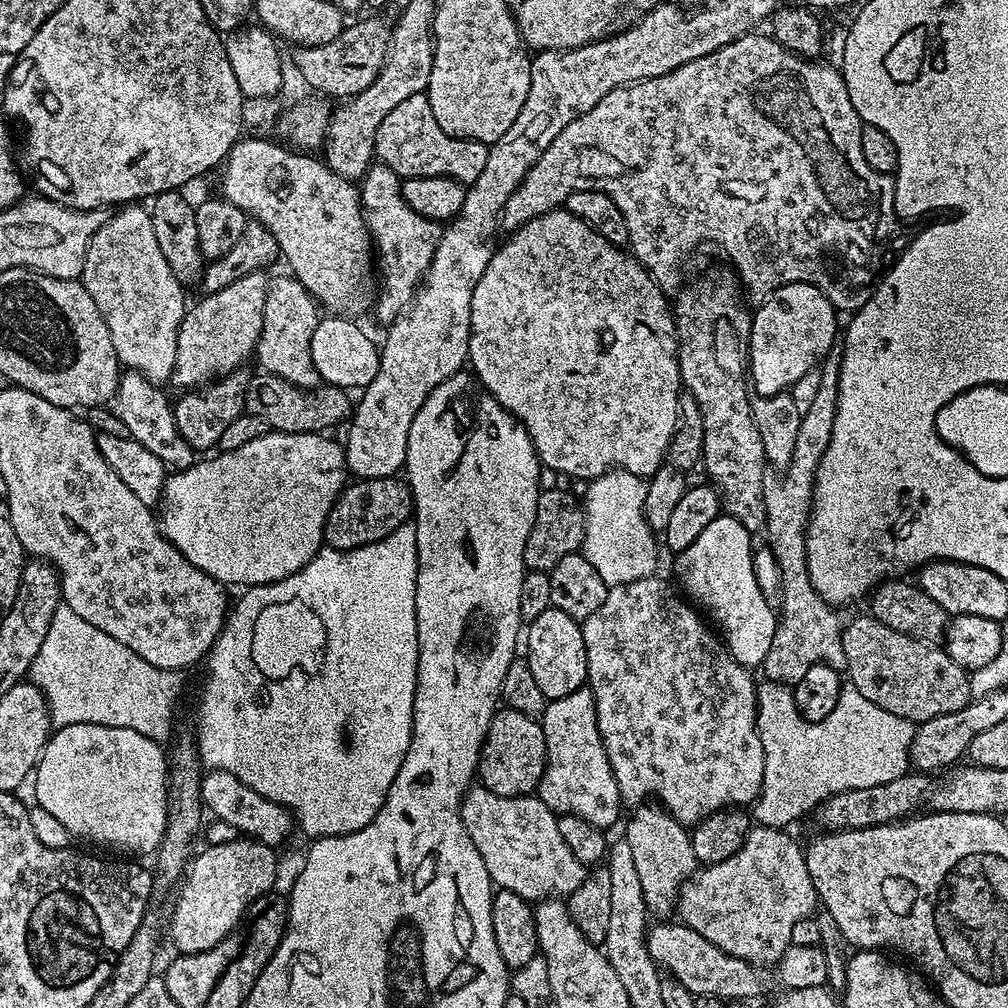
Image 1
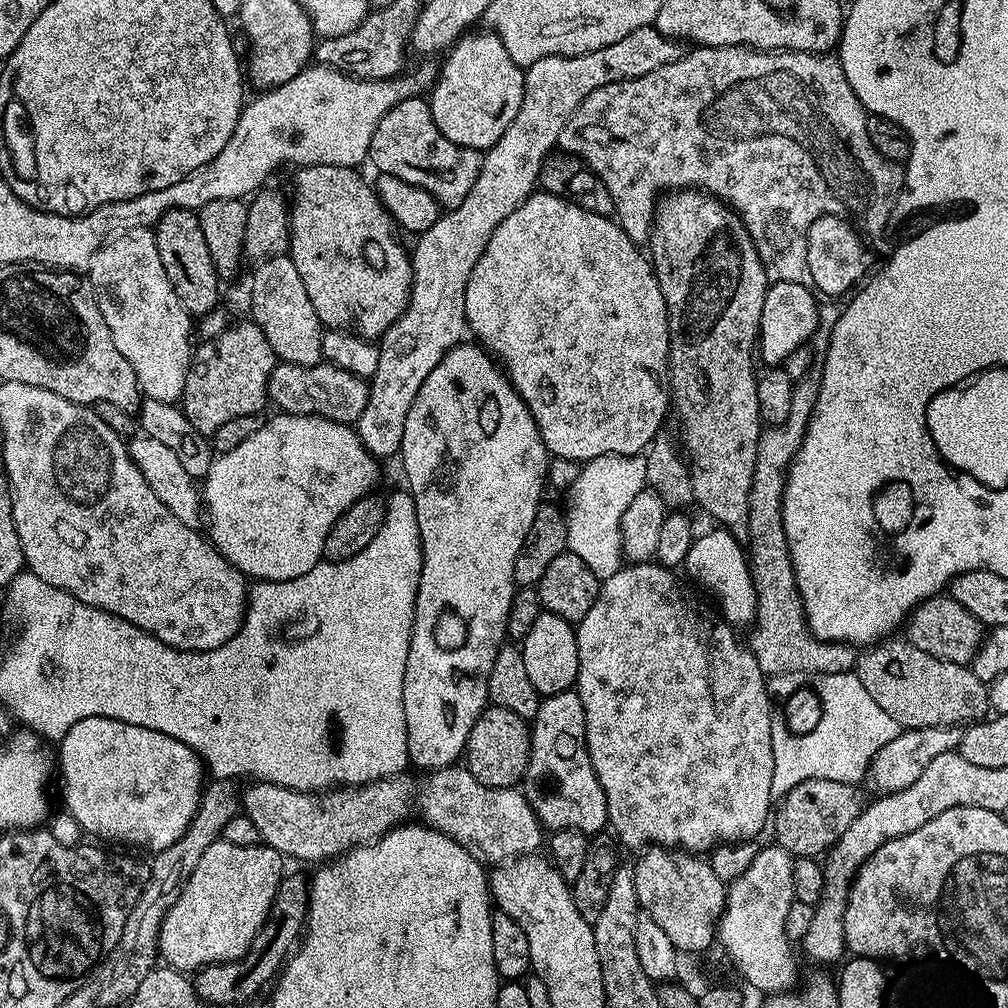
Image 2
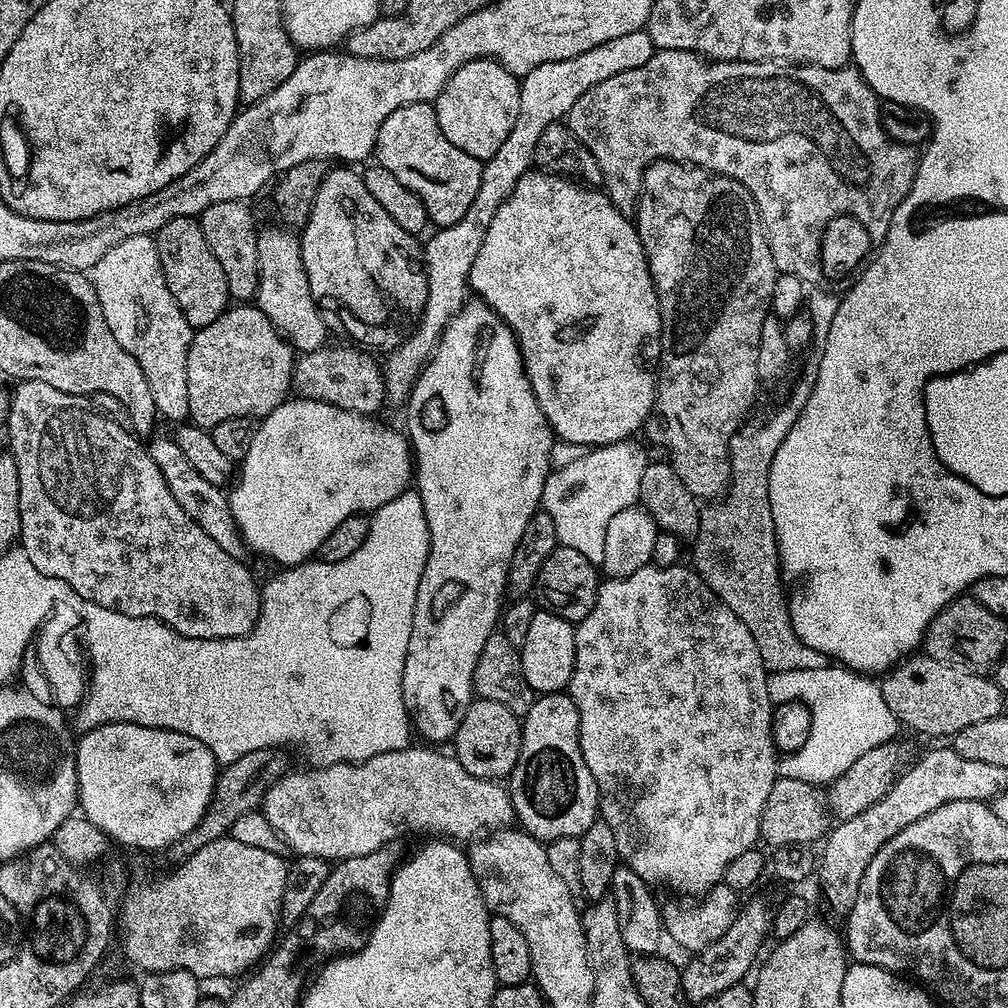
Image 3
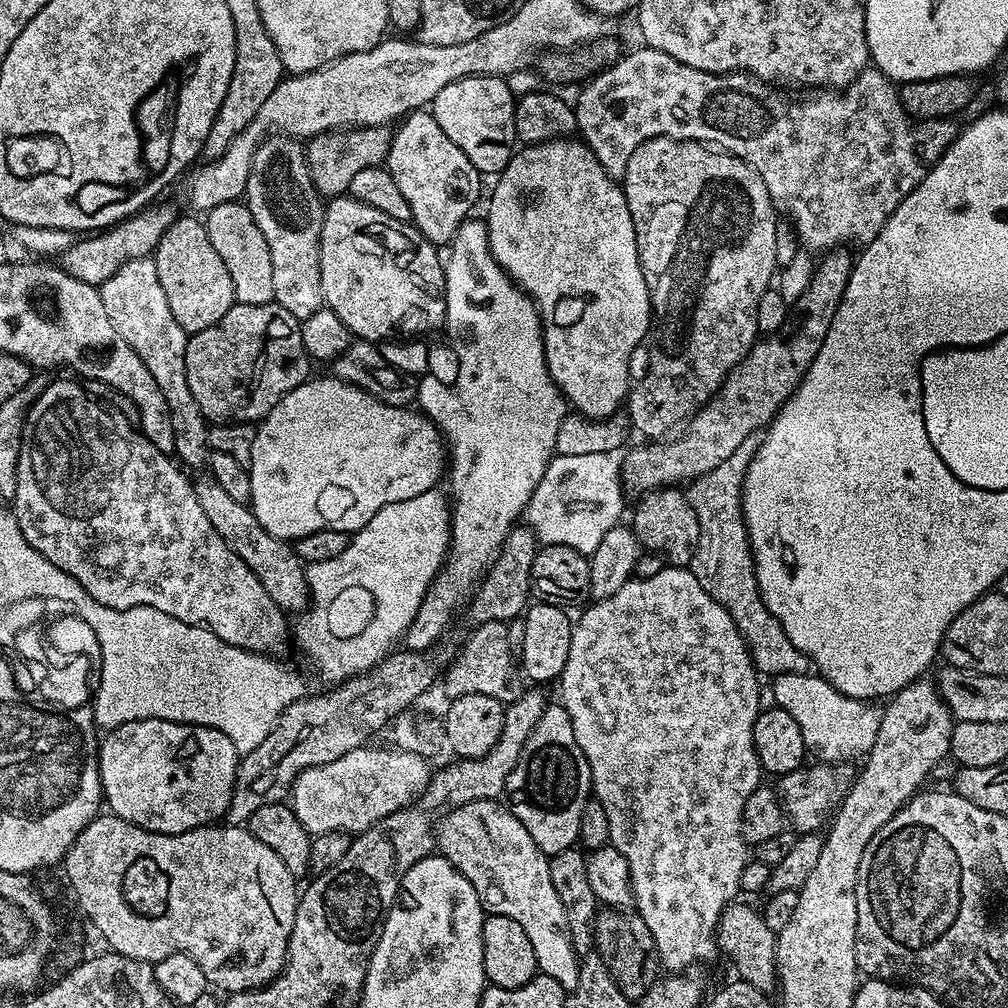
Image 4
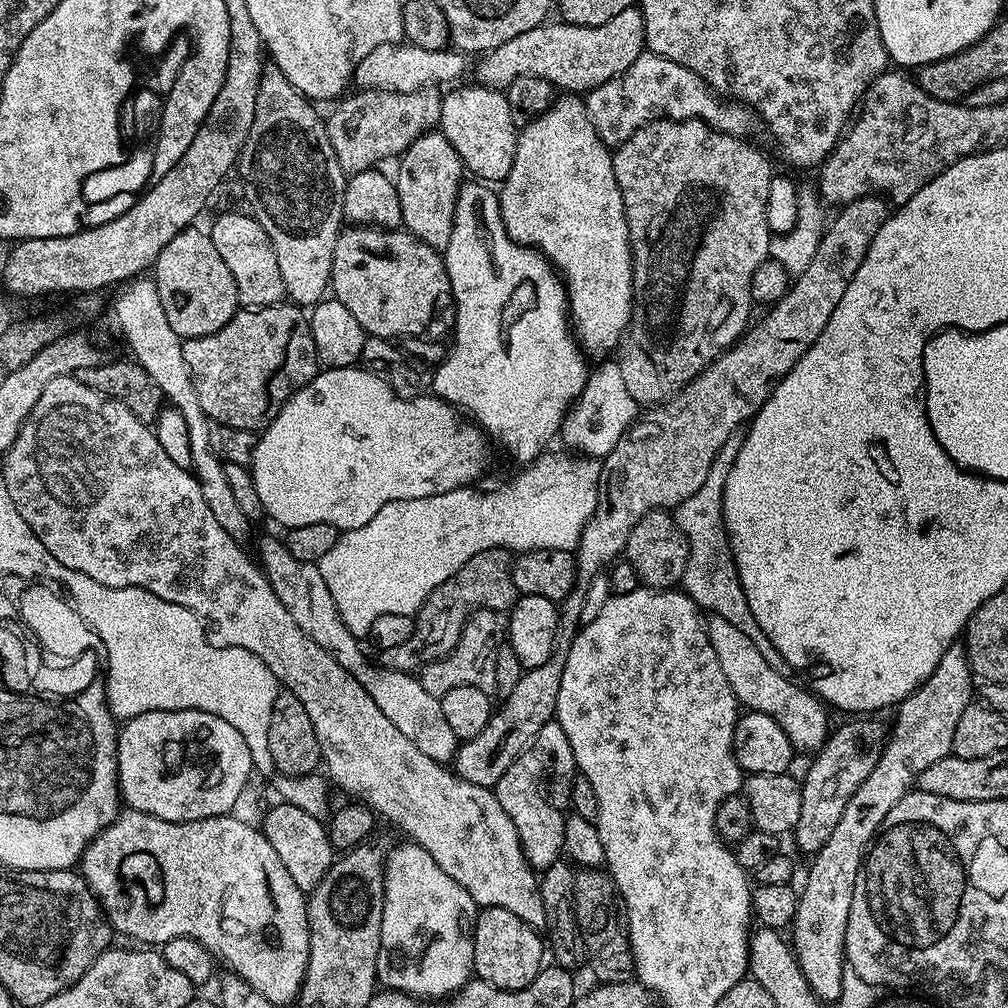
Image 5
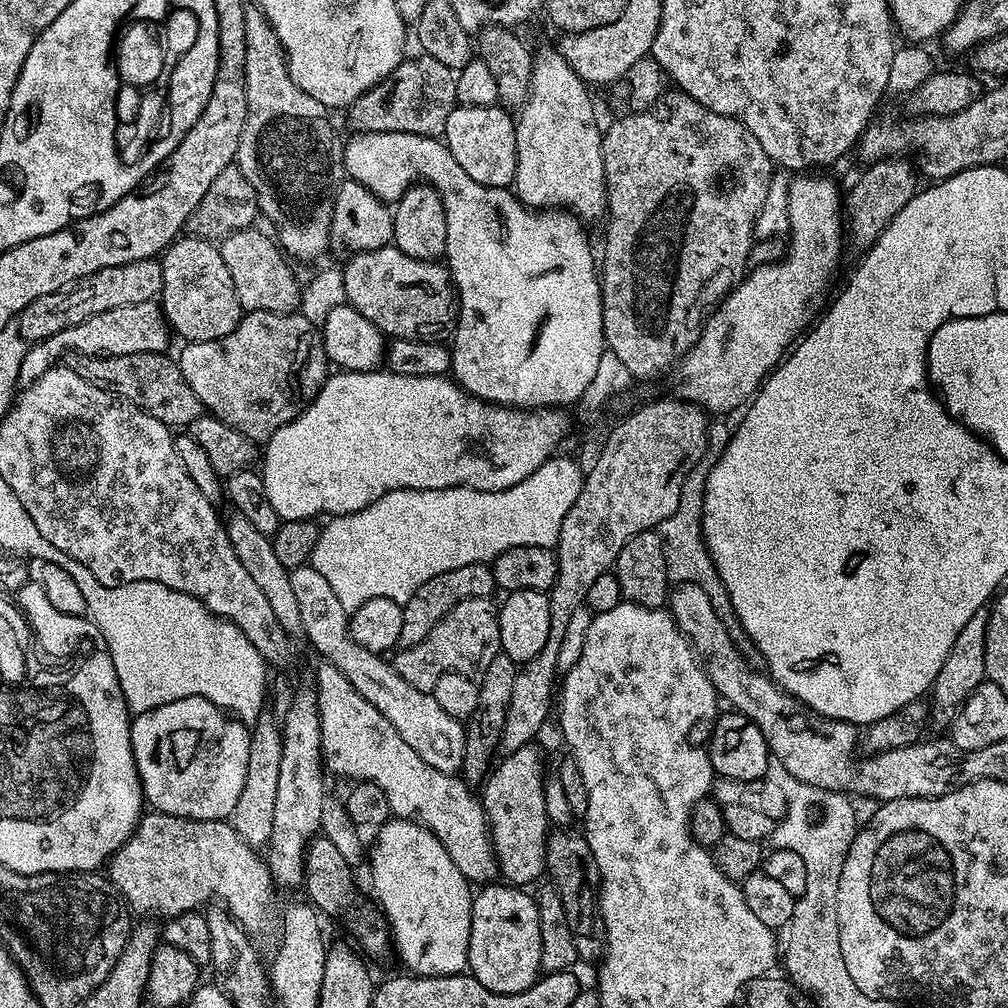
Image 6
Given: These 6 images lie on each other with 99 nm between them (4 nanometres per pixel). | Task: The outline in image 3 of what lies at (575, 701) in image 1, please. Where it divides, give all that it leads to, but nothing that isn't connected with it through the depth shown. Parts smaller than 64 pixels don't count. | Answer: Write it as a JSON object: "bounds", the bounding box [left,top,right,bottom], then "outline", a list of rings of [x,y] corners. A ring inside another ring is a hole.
{"bounds":[506,692,600,842],"outline":[[[564,692],[537,695],[530,710],[522,717],[520,736],[524,741],[518,754],[518,762],[506,780],[508,797],[512,799],[512,810],[518,824],[520,820],[519,827],[541,842],[580,836],[590,830],[590,826],[600,816],[600,791],[594,782],[594,774],[590,774],[590,766],[586,766],[586,758],[582,758],[580,719],[572,697]]]}

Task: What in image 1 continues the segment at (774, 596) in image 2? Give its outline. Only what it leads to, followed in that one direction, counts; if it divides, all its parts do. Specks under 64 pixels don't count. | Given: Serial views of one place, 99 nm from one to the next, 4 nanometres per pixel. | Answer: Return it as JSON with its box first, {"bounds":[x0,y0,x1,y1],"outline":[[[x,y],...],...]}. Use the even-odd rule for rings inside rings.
{"bounds":[762,346,846,686],"outline":[[[834,346],[822,361],[818,394],[814,394],[814,402],[810,402],[807,412],[803,413],[798,426],[798,440],[794,442],[794,458],[788,468],[783,469],[781,480],[764,481],[764,509],[766,510],[766,533],[768,532],[768,548],[776,559],[776,568],[780,571],[780,596],[784,601],[778,604],[778,619],[774,642],[770,642],[770,650],[762,665],[763,675],[776,684],[794,686],[815,664],[825,664],[837,670],[846,669],[846,654],[842,648],[842,637],[832,640],[832,632],[828,636],[808,636],[808,624],[816,624],[816,612],[824,616],[824,620],[832,620],[832,628],[842,618],[839,611],[820,608],[816,604],[819,594],[814,590],[808,573],[806,562],[806,542],[804,530],[808,526],[808,514],[812,507],[812,486],[816,482],[816,467],[830,442],[830,434],[834,430],[834,414],[838,400],[838,378],[842,366],[843,351]]]}

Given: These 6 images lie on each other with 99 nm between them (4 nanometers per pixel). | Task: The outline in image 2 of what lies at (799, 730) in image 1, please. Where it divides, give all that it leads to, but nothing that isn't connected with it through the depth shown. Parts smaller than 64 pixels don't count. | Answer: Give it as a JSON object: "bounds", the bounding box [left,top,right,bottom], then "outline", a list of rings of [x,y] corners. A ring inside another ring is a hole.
{"bounds":[772,671,902,798],"outline":[[[855,671],[815,677],[814,687],[822,702],[822,722],[810,734],[796,736],[784,727],[783,719],[772,721],[772,749],[774,750],[773,797],[782,798],[794,786],[814,778],[826,778],[834,782],[856,784],[863,781],[873,758],[902,730],[870,694],[858,679]]]}

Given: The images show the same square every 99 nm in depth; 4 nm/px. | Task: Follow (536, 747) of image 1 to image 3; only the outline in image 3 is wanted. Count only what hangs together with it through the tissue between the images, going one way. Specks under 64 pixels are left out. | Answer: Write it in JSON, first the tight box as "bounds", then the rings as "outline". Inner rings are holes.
{"bounds":[454,699,524,781],"outline":[[[473,699],[454,737],[456,761],[467,772],[474,774],[474,778],[503,781],[511,776],[518,762],[518,754],[524,741],[520,736],[521,727],[521,717],[516,716],[506,706],[502,706],[502,702]]]}

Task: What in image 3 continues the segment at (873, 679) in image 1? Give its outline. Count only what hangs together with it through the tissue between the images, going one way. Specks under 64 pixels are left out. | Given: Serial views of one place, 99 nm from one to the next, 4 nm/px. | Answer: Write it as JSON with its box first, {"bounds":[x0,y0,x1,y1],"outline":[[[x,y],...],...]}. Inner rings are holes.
{"bounds":[878,654,1005,738],"outline":[[[912,654],[888,669],[879,677],[878,683],[882,698],[886,698],[886,706],[896,715],[897,721],[924,736],[945,736],[951,738],[966,730],[966,726],[974,726],[978,722],[986,722],[986,718],[994,718],[1005,711],[1005,693],[1000,691],[995,679],[986,677],[976,670],[956,668],[946,662],[938,662],[923,654]]]}

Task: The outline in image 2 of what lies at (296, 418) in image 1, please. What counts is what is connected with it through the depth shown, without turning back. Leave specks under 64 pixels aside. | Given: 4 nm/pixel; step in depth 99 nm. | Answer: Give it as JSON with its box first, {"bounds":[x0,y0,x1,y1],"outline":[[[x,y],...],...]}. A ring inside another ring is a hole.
{"bounds":[268,362,369,426],"outline":[[[280,362],[270,374],[268,398],[273,405],[276,403],[280,407],[277,409],[281,413],[289,416],[321,416],[352,426],[362,418],[362,410],[366,410],[369,387],[365,377],[356,376],[350,370],[342,370],[327,362],[309,368]]]}

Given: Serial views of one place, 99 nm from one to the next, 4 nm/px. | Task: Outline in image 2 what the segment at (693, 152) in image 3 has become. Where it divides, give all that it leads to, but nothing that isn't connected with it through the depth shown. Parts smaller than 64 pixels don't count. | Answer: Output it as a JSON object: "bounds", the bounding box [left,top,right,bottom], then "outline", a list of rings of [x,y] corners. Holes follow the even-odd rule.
{"bounds":[558,46,904,268],"outline":[[[696,46],[691,49],[693,52],[685,51],[679,58],[669,64],[658,66],[658,70],[650,70],[650,74],[642,74],[642,78],[634,78],[633,80],[619,80],[613,84],[602,86],[598,90],[590,93],[584,101],[578,106],[578,110],[574,110],[574,114],[566,122],[566,126],[562,130],[558,144],[565,153],[571,154],[573,157],[579,158],[594,174],[598,174],[598,178],[602,178],[602,182],[606,186],[606,190],[610,190],[610,198],[614,198],[614,206],[616,207],[615,219],[618,221],[624,233],[627,234],[631,240],[640,245],[640,238],[648,238],[648,233],[652,226],[652,217],[656,215],[656,206],[662,194],[669,190],[703,190],[721,200],[725,204],[731,206],[735,211],[739,212],[740,219],[744,221],[744,225],[748,227],[750,238],[754,242],[754,246],[758,250],[758,258],[765,268],[768,265],[768,258],[770,258],[770,240],[778,240],[778,244],[788,244],[788,238],[794,234],[802,236],[804,228],[814,228],[820,220],[828,220],[831,222],[834,218],[840,218],[840,222],[846,225],[846,230],[854,230],[856,232],[856,240],[866,242],[868,249],[876,248],[876,243],[879,242],[880,236],[876,232],[880,232],[888,224],[888,219],[893,219],[898,201],[900,198],[900,191],[904,189],[904,170],[903,163],[886,158],[882,154],[878,154],[878,150],[874,146],[874,142],[870,142],[870,134],[868,133],[868,117],[869,113],[862,106],[862,102],[858,98],[858,94],[854,94],[854,90],[850,86],[850,82],[846,78],[846,74],[842,70],[839,59],[832,54],[813,54],[810,52],[793,52],[791,50],[761,50],[759,48],[706,48],[703,46]]]}

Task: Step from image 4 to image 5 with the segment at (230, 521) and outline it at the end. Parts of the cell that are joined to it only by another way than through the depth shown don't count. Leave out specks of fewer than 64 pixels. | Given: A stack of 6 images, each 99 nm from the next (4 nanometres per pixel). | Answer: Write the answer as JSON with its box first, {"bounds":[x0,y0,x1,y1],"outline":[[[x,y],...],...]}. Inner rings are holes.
{"bounds":[258,536,458,762],"outline":[[[272,536],[261,538],[258,563],[274,594],[278,594],[278,602],[286,606],[290,618],[294,618],[308,637],[318,642],[318,646],[322,646],[322,650],[326,650],[326,654],[330,654],[330,658],[334,658],[342,670],[349,672],[364,687],[366,694],[374,698],[378,710],[382,710],[382,714],[386,714],[386,718],[390,718],[390,722],[394,722],[394,726],[398,726],[398,730],[402,730],[402,734],[406,734],[406,738],[410,738],[410,742],[414,742],[422,754],[430,754],[430,758],[441,762],[451,761],[456,754],[458,741],[454,730],[450,730],[446,723],[439,699],[426,694],[415,675],[368,661],[367,654],[360,649],[361,641],[348,629],[346,622],[342,622],[334,606],[330,586],[326,586],[323,571],[316,564],[298,562],[298,558],[290,554],[287,543]]]}

